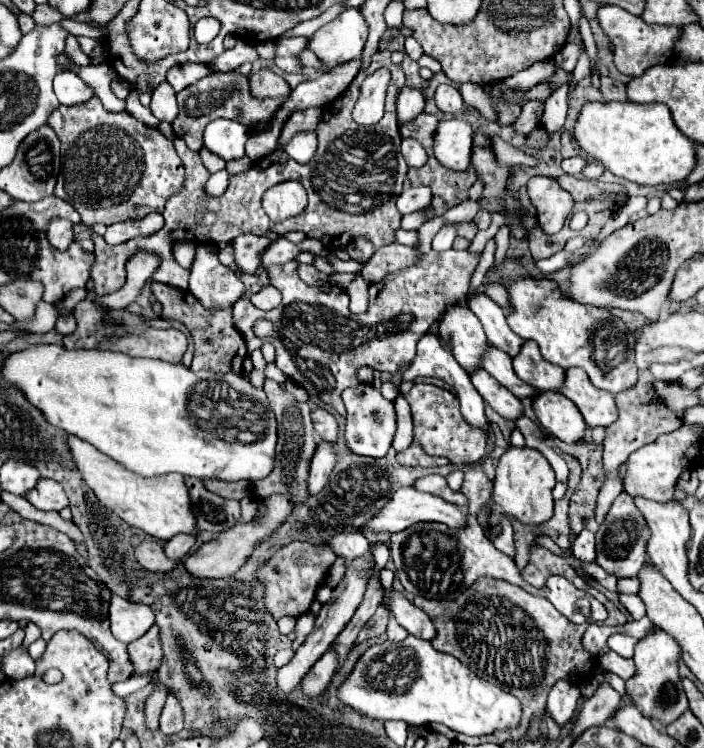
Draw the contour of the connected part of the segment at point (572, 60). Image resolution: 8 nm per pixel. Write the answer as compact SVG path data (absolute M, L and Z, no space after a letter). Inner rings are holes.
M565 44L565 46L563 46L563 48L553 56L553 60L555 60L555 62L557 62L557 66L559 66L559 68L563 68L563 70L567 72L567 76L571 78L571 74L573 74L573 68L575 68L575 64L577 64L579 54L581 54L579 44Z

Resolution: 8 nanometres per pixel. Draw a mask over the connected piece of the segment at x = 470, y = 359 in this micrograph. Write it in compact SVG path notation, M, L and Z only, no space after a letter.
M459 304L449 306L439 320L439 332L467 374L483 368L481 360L489 348L489 342L485 338L481 322L469 308L463 308Z

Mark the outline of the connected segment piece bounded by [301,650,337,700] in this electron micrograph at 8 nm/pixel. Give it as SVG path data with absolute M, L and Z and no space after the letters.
M329 650L327 654L323 654L315 666L305 674L303 682L301 682L301 690L303 694L311 700L311 698L317 698L323 694L323 690L327 688L333 672L337 668L337 654L333 650Z

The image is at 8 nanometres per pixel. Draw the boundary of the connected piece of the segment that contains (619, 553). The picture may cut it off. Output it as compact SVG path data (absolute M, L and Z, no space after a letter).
M621 492L615 498L595 538L597 538L597 564L609 574L615 574L617 578L637 576L639 570L649 560L647 550L645 550L645 542L649 542L649 528L645 526L645 518L641 518L633 498L627 492Z

